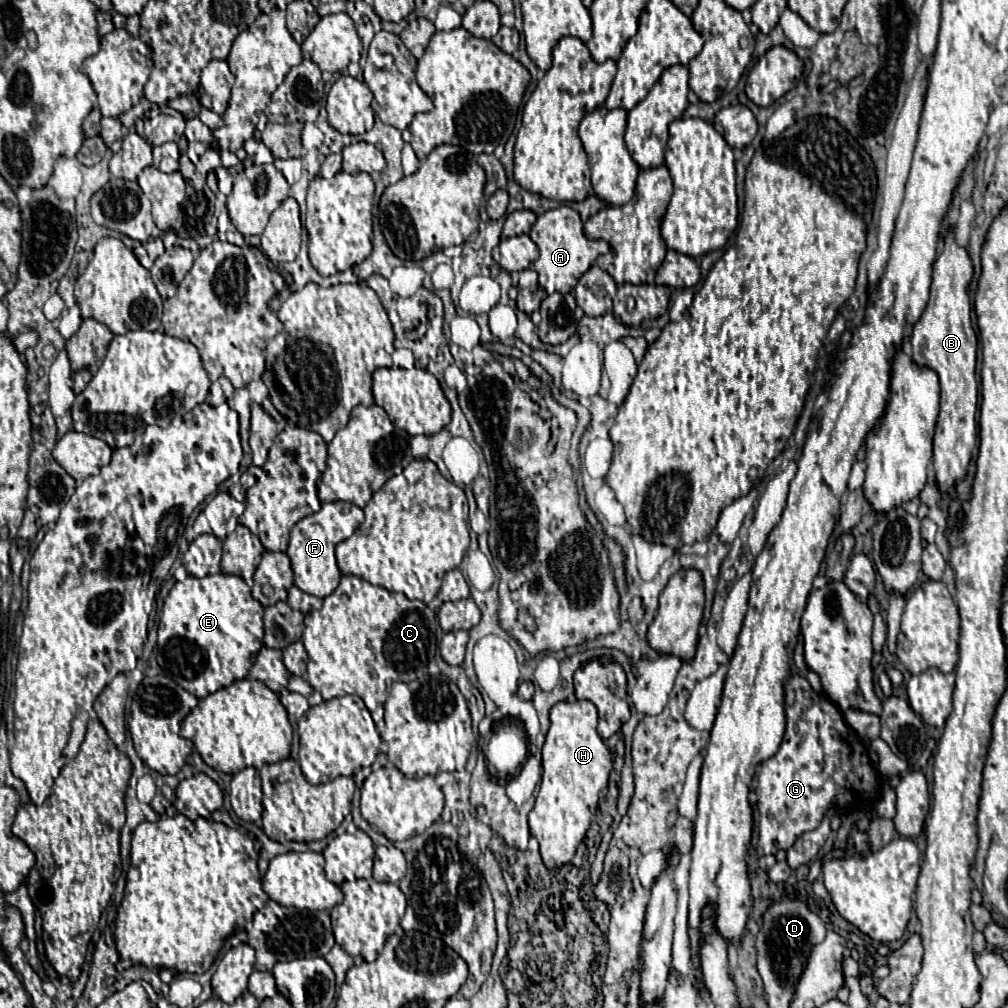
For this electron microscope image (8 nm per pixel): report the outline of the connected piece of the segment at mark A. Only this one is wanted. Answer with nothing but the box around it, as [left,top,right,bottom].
[529,205,609,295]

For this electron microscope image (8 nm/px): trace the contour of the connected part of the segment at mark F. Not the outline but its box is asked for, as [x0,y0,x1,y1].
[287,501,363,597]

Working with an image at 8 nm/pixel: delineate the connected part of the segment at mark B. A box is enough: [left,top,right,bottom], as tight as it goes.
[911,231,977,491]

